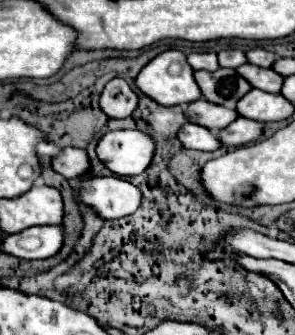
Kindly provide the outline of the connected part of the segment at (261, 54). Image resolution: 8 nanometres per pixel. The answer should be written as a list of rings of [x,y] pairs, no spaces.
[[[252,49],[246,53],[246,59],[248,59],[248,63],[258,65],[258,67],[272,67],[276,55],[272,51],[266,51],[266,49]]]

